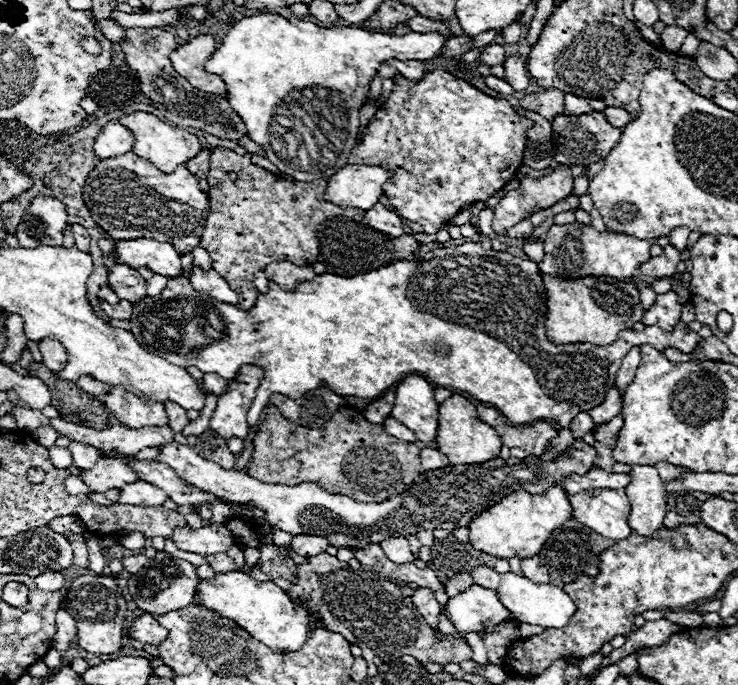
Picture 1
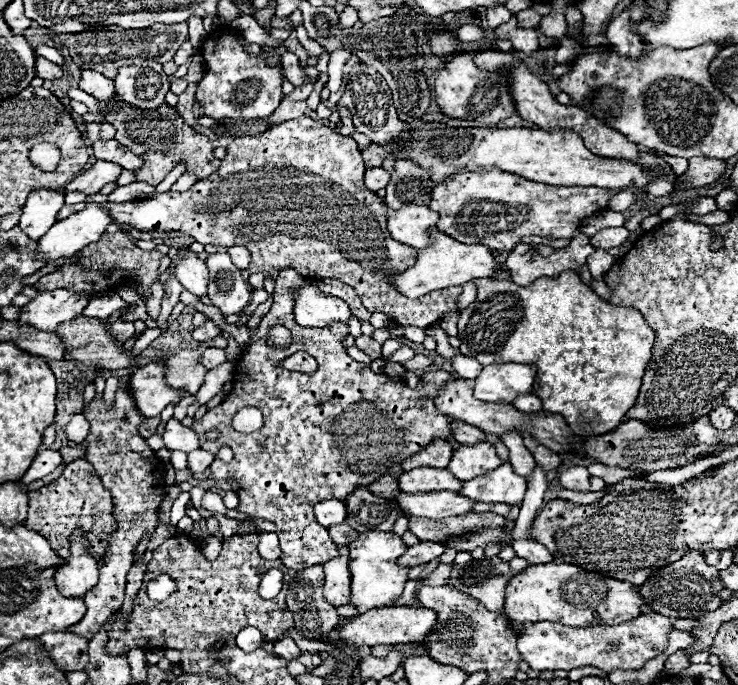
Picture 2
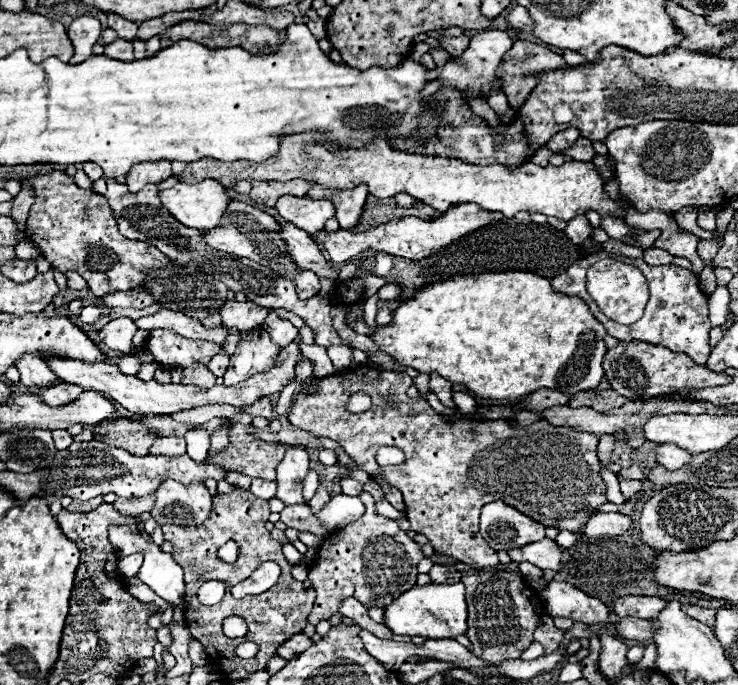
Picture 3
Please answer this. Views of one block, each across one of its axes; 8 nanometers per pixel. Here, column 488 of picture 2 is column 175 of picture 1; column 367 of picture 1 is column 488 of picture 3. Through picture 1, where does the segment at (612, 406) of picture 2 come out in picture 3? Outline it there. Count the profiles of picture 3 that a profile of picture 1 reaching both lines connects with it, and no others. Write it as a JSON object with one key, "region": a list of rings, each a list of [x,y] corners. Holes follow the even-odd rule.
{"region":[[[504,272],[460,276],[420,290],[416,298],[396,308],[388,326],[377,326],[372,340],[378,350],[402,364],[426,374],[434,370],[452,384],[464,384],[480,398],[522,400],[538,388],[552,388],[568,396],[596,388],[604,376],[602,360],[608,350],[604,336],[604,324],[592,318],[580,298],[556,292],[550,280],[538,274]]]}

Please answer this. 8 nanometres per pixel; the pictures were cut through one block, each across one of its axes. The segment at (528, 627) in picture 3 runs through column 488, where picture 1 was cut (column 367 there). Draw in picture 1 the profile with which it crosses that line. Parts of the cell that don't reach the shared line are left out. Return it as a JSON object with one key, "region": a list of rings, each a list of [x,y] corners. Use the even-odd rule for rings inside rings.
{"region":[[[324,552],[308,558],[306,564],[300,564],[296,574],[298,584],[288,592],[290,598],[304,598],[306,606],[320,618],[324,628],[342,634],[350,644],[362,648],[362,658],[366,662],[374,662],[378,666],[410,654],[420,662],[448,664],[468,660],[472,654],[462,640],[444,636],[444,642],[436,642],[432,628],[424,622],[424,618],[420,618],[416,606],[402,594],[400,586],[374,570],[354,570],[346,562]]]}

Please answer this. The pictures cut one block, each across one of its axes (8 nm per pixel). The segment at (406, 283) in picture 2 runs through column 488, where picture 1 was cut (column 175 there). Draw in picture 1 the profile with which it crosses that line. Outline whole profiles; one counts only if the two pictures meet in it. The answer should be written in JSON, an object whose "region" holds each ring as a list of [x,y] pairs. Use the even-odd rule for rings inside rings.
{"region":[[[136,238],[136,240],[118,240],[114,248],[114,258],[120,264],[130,268],[148,268],[154,274],[162,274],[166,278],[180,276],[180,254],[168,242],[158,242],[152,238]]]}

